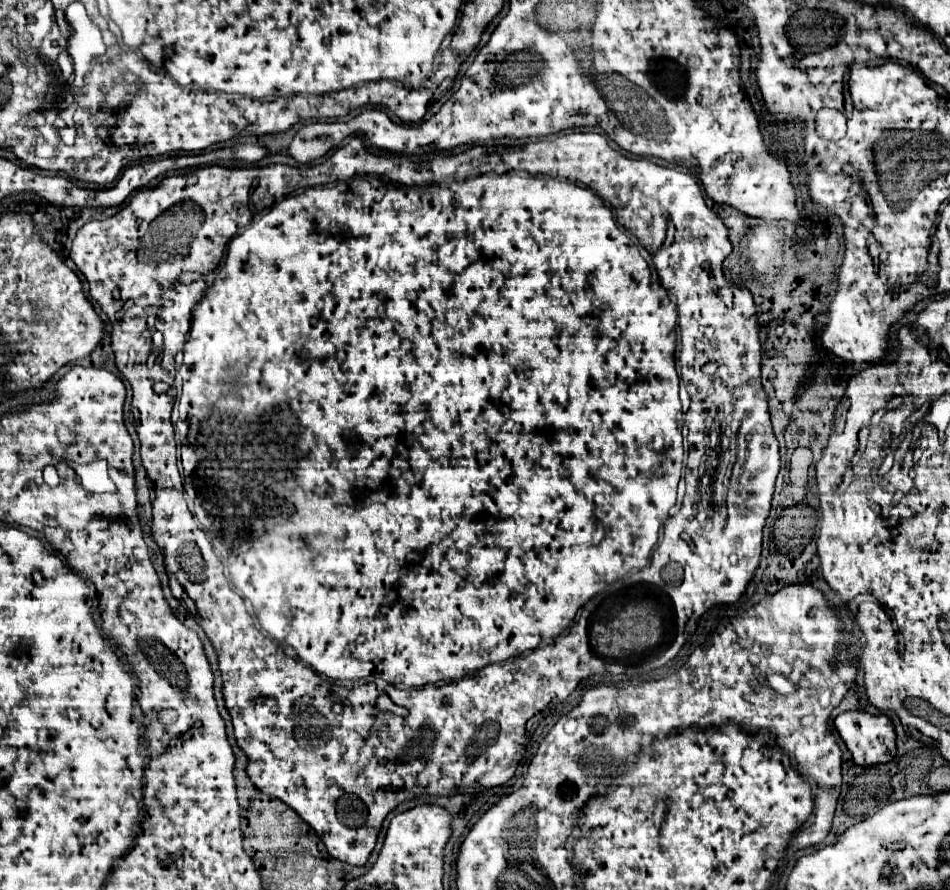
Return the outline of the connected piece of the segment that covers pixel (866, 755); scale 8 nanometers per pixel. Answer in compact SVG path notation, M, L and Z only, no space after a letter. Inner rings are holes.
M847 711L835 717L835 729L845 741L857 765L887 763L895 757L895 727L887 715Z

